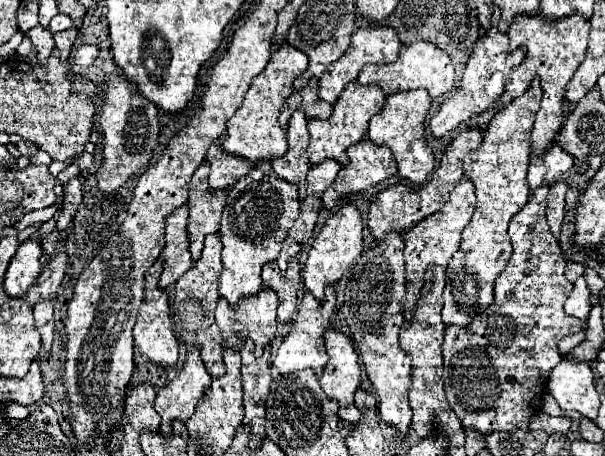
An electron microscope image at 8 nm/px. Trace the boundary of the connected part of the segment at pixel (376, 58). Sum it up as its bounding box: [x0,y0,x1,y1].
[319,26,401,104]

